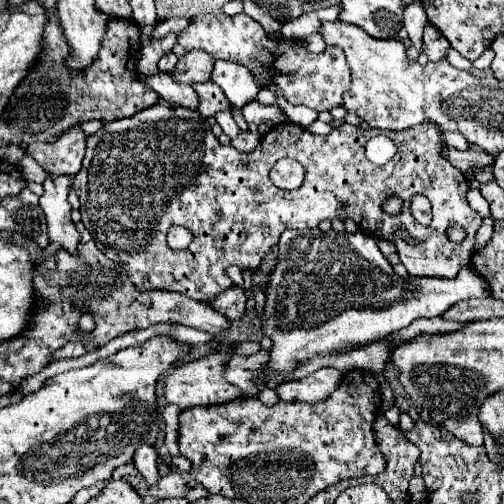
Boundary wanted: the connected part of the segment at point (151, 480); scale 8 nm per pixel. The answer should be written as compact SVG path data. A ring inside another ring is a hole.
M142 445L134 455L134 465L142 473L142 477L148 481L148 485L156 485L160 481L158 467L156 467L156 449L150 445Z

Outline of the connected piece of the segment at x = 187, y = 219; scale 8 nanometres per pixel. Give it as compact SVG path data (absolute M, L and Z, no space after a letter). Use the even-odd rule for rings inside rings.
M162 101L132 117L106 123L102 129L98 129L94 135L88 135L86 139L86 157L80 173L74 177L72 183L72 187L80 197L82 223L90 231L92 239L98 241L100 251L108 259L124 267L128 279L136 289L142 291L144 285L148 291L150 289L176 291L186 297L208 303L222 291L234 287L234 283L226 275L226 267L238 265L242 271L246 269L256 271L264 255L278 243L280 235L286 229L304 229L304 227L314 229L322 219L334 219L334 217L352 217L366 233L390 241L394 239L396 231L404 227L410 233L410 237L420 239L420 245L416 247L410 247L406 241L394 241L402 265L414 277L454 279L458 271L470 263L476 241L474 237L478 227L482 225L482 217L476 211L472 211L466 201L466 191L470 187L466 183L466 177L440 155L444 143L438 125L422 123L392 133L394 145L398 149L394 159L388 161L386 165L372 165L366 159L364 145L370 137L380 135L382 133L380 129L364 131L360 127L344 123L338 129L334 129L328 137L320 137L300 125L280 123L264 135L264 139L258 143L254 151L232 155L234 147L221 144L218 137L214 137L204 123L206 119L198 111ZM282 157L296 159L298 163L304 165L306 181L302 183L302 189L282 191L276 189L276 185L270 181L268 177L270 167ZM416 193L424 195L432 203L434 221L430 227L418 225L408 209L412 203L412 195ZM390 195L398 195L400 199L404 199L404 207L398 217L390 217L382 211L382 201ZM342 201L348 201L346 209L340 209ZM450 221L456 221L462 227L466 227L468 237L464 243L452 243L446 237L446 229ZM172 225L182 225L194 231L194 239L188 249L172 251L168 247L166 233Z

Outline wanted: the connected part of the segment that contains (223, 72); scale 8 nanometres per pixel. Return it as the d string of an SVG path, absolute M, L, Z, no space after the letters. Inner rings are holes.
M218 59L214 65L214 71L212 71L212 81L222 87L228 101L238 109L242 109L246 103L250 103L260 91L260 87L256 85L256 79L252 77L252 71L240 63L232 63L232 61Z

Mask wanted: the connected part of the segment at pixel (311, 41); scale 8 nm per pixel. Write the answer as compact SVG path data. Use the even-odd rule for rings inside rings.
M320 33L308 36L305 41L305 47L311 53L318 54L326 48L325 41Z

